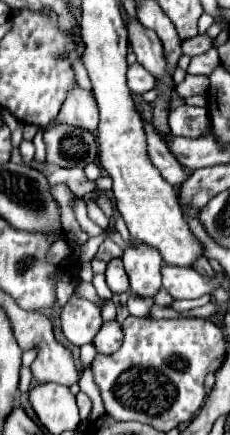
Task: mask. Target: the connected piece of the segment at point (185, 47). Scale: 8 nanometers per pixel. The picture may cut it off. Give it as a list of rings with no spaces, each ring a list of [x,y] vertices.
[[[199,34],[199,36],[195,36],[195,38],[183,40],[183,42],[181,42],[181,50],[183,50],[183,54],[187,54],[187,56],[197,56],[197,54],[207,52],[207,50],[211,48],[211,44],[213,44],[213,40],[211,40],[209,36]]]

